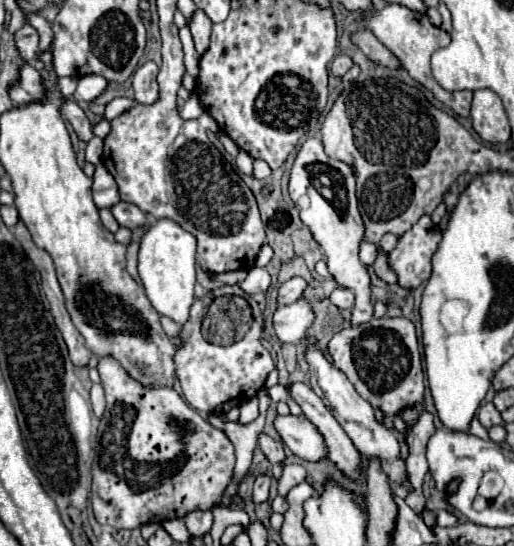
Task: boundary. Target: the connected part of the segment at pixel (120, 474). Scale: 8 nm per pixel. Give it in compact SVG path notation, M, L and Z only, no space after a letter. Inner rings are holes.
M101 358L97 370L101 374L101 384L107 396L107 410L101 418L97 434L91 486L91 506L97 522L115 530L133 530L149 522L183 518L187 512L209 510L213 504L221 504L221 498L229 482L233 480L235 466L233 444L229 442L225 432L203 420L197 410L185 404L185 400L173 388L143 388L123 370L123 366L115 358ZM123 406L131 406L135 410L131 426L123 422Z

